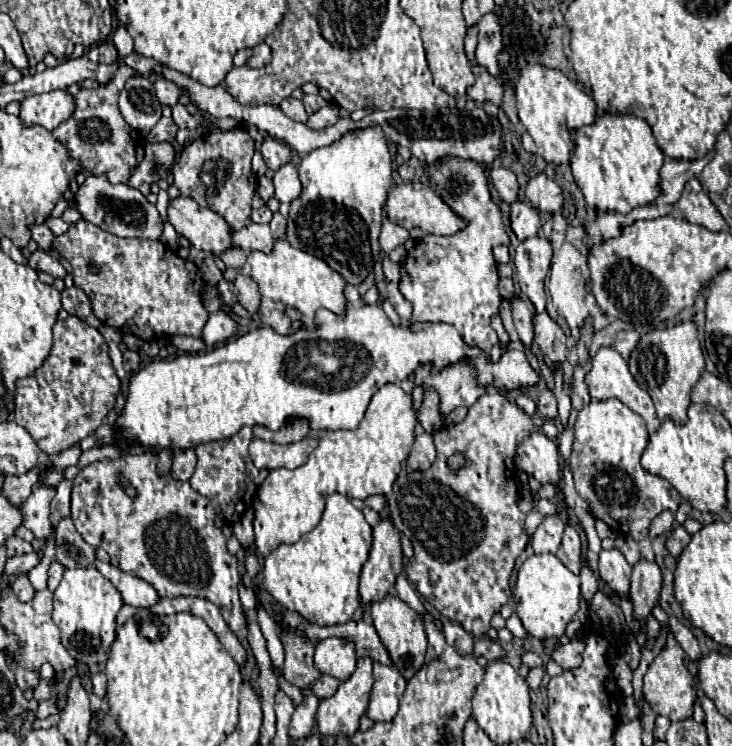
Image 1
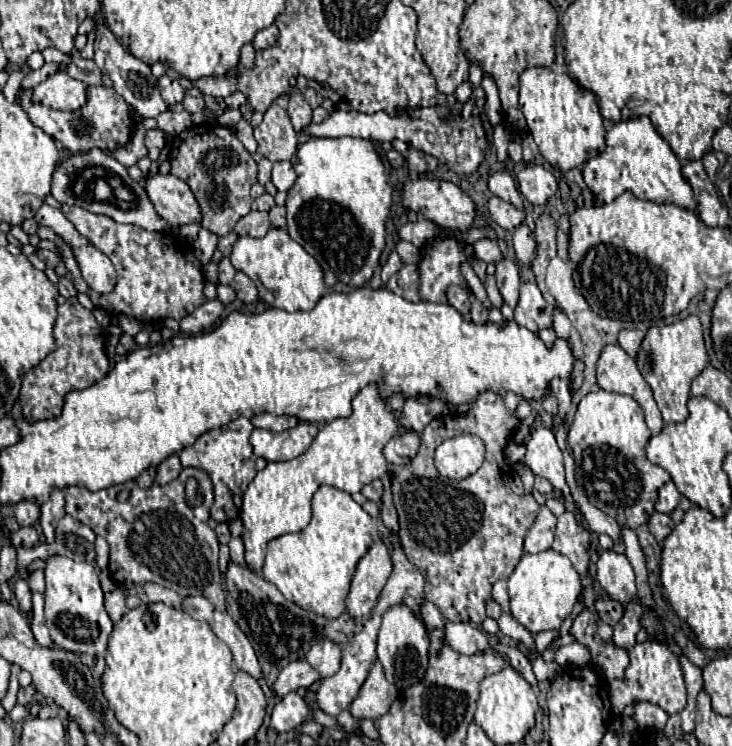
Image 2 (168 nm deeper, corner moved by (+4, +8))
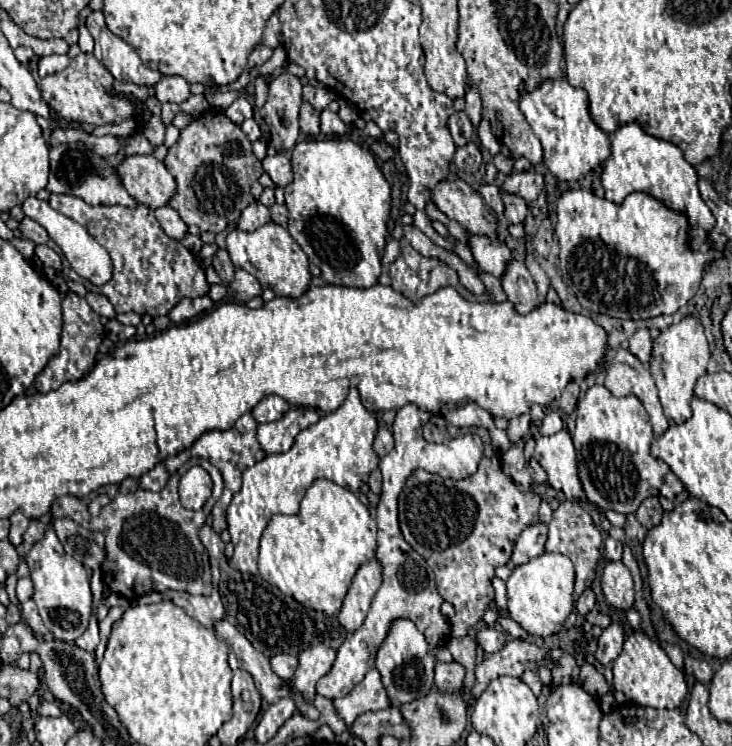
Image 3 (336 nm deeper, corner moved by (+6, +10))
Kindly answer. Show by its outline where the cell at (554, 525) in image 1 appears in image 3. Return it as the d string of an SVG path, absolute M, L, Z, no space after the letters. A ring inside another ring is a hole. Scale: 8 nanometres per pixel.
M537 522L533 526L527 526L515 542L511 562L515 566L519 566L519 564L525 564L527 560L531 560L535 556L541 556L545 552L545 540L547 540L547 524Z

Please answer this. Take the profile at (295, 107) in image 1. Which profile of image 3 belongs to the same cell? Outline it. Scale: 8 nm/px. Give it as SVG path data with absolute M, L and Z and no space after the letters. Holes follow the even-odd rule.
M307 102L301 104L301 112L299 112L299 128L303 134L311 134L317 136L319 130L319 112L315 108L311 108Z

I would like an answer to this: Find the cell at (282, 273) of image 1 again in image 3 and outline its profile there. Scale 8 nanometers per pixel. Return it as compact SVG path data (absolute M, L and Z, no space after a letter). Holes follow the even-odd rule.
M265 224L255 232L231 230L227 236L227 252L233 260L235 268L243 268L253 274L263 288L271 288L277 296L283 298L301 298L305 290L311 288L311 274L309 274L309 258L293 242L289 232L279 224Z

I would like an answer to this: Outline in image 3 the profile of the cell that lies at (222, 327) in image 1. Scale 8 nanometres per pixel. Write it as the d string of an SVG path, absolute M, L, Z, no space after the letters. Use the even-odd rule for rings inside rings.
M201 296L201 298L193 298L193 300L185 298L169 312L169 318L175 324L183 324L183 322L187 322L187 320L191 320L211 308L213 308L213 300L209 296Z

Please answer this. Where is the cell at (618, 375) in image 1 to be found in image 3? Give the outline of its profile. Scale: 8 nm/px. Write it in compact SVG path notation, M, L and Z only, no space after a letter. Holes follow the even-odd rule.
M619 348L617 354L605 362L605 388L615 396L637 396L649 414L655 436L667 430L667 418L657 398L655 382L649 370L629 350Z

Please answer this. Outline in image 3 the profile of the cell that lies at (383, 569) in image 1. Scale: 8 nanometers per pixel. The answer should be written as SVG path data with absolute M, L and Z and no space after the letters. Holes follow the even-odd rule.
M377 558L365 562L357 570L357 574L349 586L349 592L345 596L343 608L337 616L341 626L347 628L347 632L355 632L361 626L361 622L365 620L365 614L369 610L369 604L371 604L375 592L379 590L381 582L383 582L383 574L381 574L381 562Z

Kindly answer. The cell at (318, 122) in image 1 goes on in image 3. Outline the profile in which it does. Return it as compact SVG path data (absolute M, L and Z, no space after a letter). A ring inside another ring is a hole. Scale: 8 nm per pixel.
M323 110L319 122L321 122L321 132L323 132L323 134L329 134L329 136L341 136L341 134L347 132L345 124L341 122L341 118L339 118L335 112L331 112L331 110Z

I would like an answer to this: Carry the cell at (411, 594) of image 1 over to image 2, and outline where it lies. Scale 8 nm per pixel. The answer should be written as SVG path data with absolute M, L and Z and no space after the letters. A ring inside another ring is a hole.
M425 602L425 604L421 606L421 614L423 614L423 622L425 622L427 630L443 628L443 626L445 626L445 616L443 616L437 606L433 606L432 602Z

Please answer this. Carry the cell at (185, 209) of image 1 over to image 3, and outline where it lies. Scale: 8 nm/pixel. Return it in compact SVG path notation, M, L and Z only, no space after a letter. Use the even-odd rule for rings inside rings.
M131 156L117 166L127 192L143 206L157 210L169 206L169 198L177 192L175 178L155 156Z

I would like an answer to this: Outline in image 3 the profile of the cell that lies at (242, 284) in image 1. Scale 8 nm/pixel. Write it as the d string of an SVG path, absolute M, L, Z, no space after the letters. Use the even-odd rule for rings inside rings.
M237 270L237 272L235 272L235 278L233 278L233 282L229 284L229 288L233 290L235 300L237 300L237 302L245 302L245 304L247 304L251 298L255 298L255 296L261 294L261 286L259 286L257 278L251 276L251 274L245 272L245 270Z

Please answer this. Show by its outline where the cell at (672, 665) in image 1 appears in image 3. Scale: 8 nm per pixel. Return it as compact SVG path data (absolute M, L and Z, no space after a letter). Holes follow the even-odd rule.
M631 632L625 638L623 652L613 662L613 686L617 692L623 692L629 702L651 708L677 708L687 696L683 672L677 670L665 650L643 632Z

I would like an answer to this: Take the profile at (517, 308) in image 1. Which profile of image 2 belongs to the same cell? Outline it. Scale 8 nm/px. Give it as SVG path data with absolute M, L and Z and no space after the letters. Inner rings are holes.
M501 258L495 264L497 272L495 272L495 280L497 280L497 288L503 296L503 300L515 308L515 300L519 300L519 268L511 258Z

